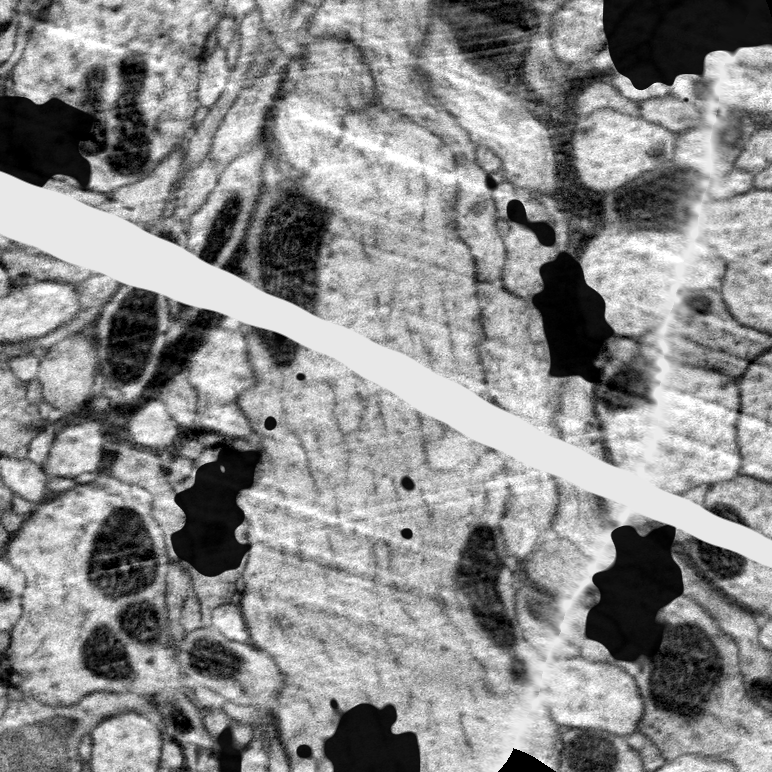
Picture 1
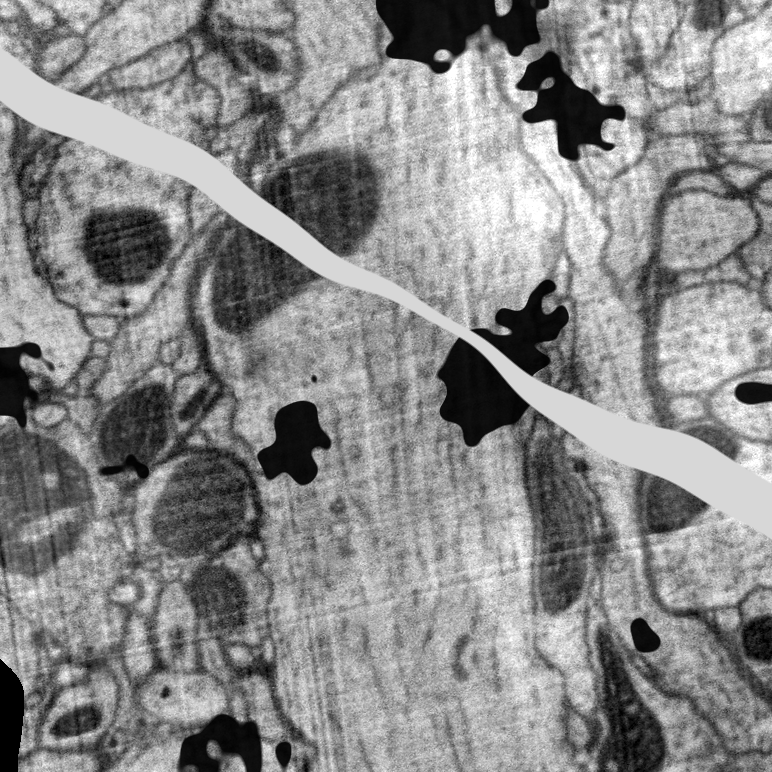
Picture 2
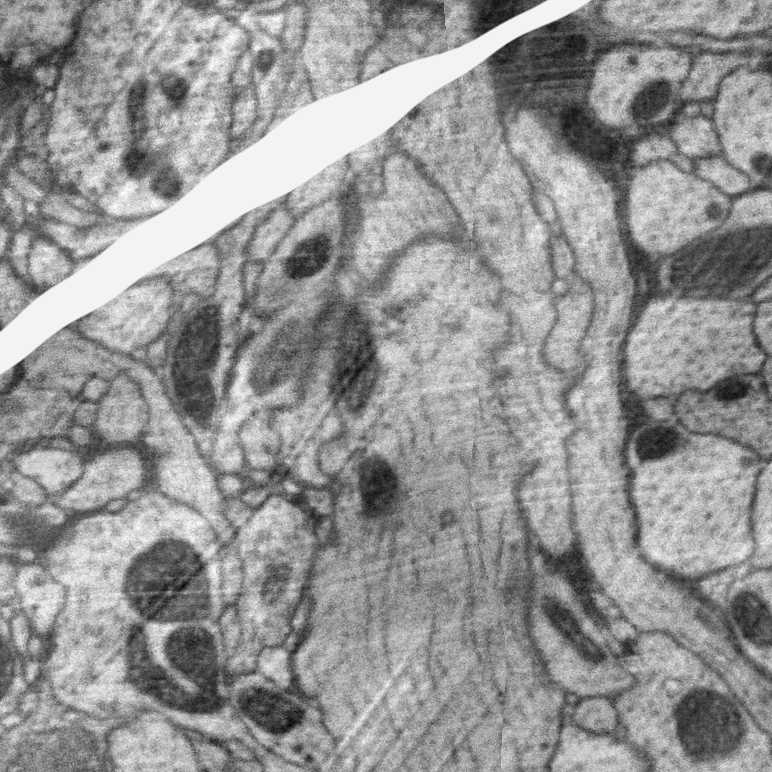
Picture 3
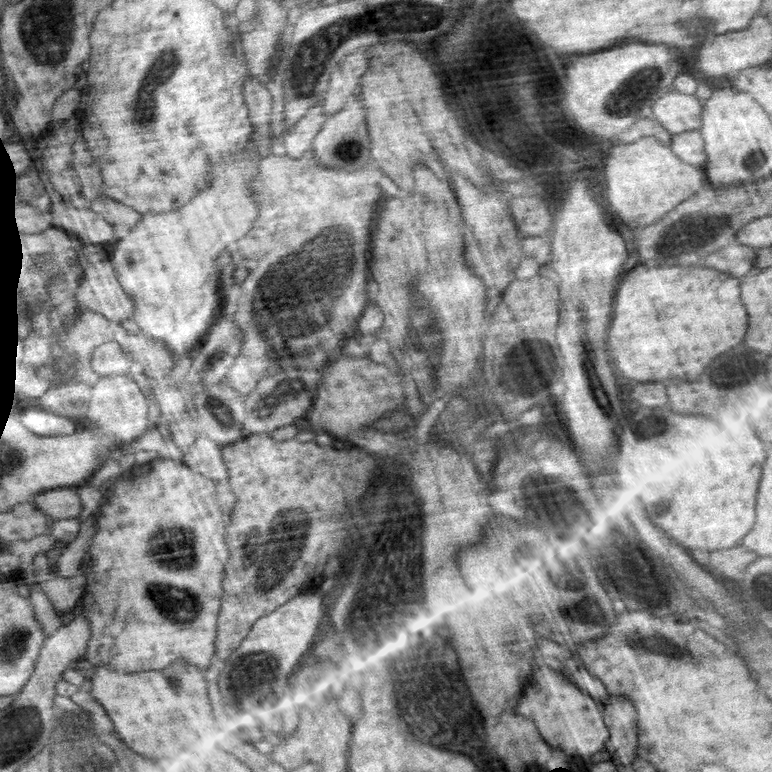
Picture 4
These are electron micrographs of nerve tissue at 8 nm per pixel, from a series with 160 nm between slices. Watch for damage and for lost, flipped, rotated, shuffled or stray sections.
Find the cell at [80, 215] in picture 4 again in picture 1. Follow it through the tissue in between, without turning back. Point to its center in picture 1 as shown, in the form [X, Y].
[143, 204]

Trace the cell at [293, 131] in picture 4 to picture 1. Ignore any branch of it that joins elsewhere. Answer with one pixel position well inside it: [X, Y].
[200, 185]

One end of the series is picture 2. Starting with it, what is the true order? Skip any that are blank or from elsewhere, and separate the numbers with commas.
2, 1, 3, 4

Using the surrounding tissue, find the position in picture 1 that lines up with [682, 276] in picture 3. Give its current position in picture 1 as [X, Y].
[618, 210]

